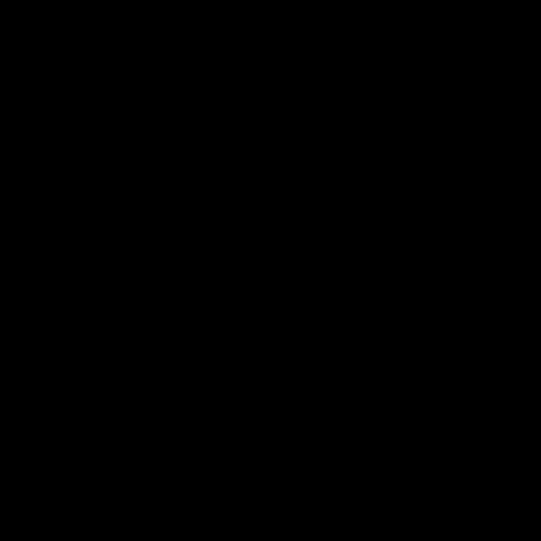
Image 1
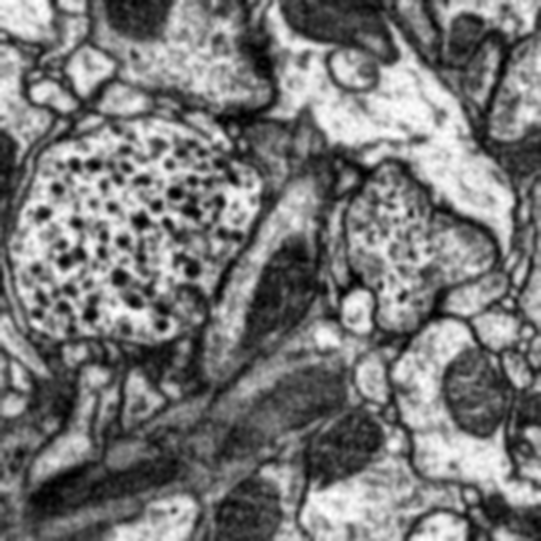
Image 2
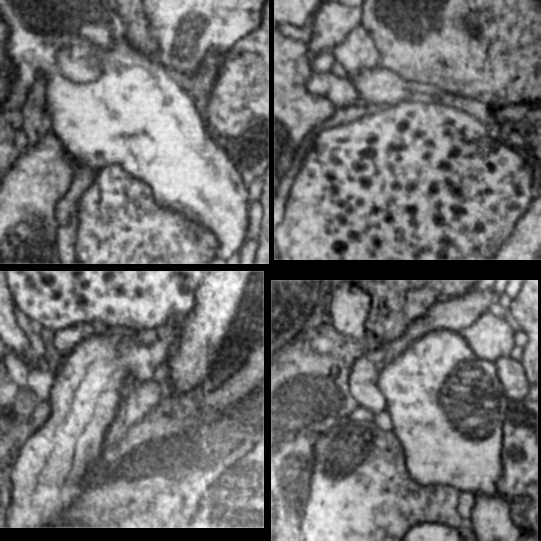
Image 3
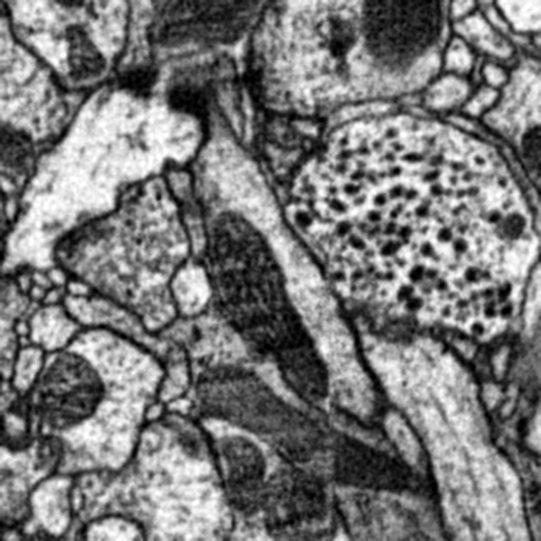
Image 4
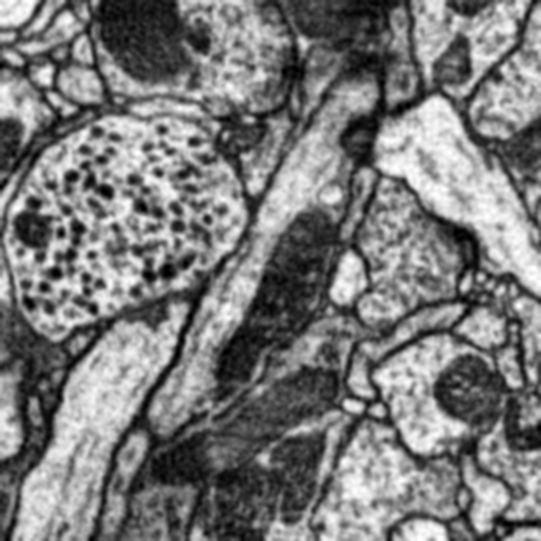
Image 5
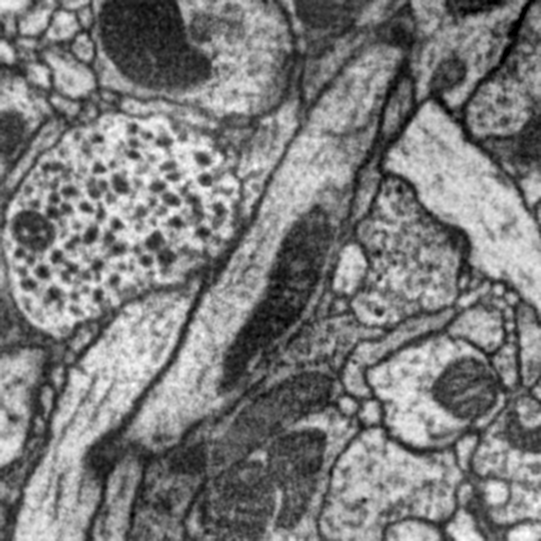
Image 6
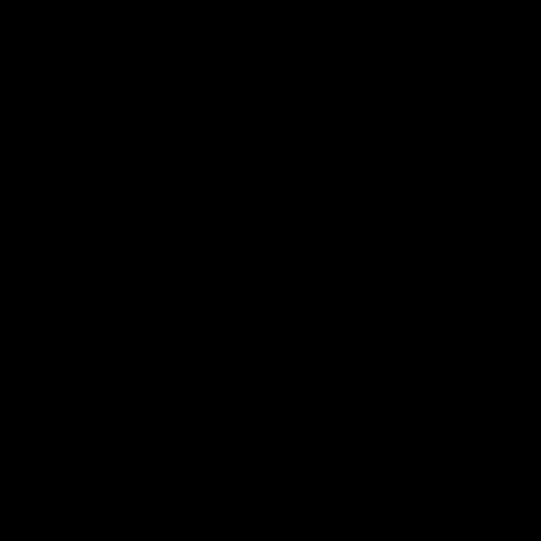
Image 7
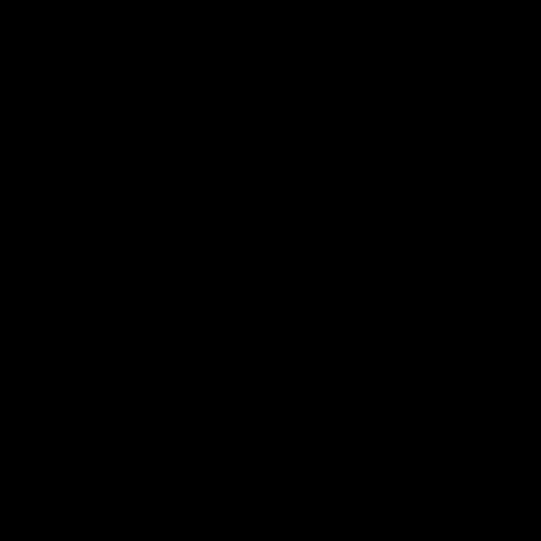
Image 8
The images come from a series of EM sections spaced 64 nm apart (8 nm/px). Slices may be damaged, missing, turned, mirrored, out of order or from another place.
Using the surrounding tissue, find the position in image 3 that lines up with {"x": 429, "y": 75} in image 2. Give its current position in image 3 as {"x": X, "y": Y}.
{"x": 156, "y": 68}

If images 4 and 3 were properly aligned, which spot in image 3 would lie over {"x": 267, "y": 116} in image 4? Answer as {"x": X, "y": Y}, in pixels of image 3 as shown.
{"x": 0, "y": 109}

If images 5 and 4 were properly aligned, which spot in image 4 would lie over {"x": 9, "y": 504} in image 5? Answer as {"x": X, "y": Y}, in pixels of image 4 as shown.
{"x": 531, "y": 504}

